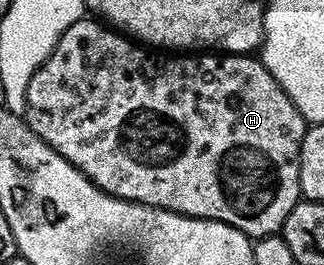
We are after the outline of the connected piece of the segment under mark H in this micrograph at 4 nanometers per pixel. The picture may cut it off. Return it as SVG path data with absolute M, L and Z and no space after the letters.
M82 19L71 23L71 27L63 31L51 55L37 68L35 75L31 75L31 83L27 83L27 107L23 114L23 119L31 127L31 131L35 131L35 135L39 135L43 143L63 155L67 163L83 171L83 175L87 175L87 179L91 179L95 187L113 197L159 207L184 217L227 223L250 239L280 234L284 230L287 215L291 215L298 201L302 200L299 187L299 151L307 122L295 107L295 103L291 103L287 92L283 91L283 87L268 73L264 63L253 55L218 55L213 51L205 51L200 55L166 55L130 39L126 34L100 20L89 20L93 21Z

